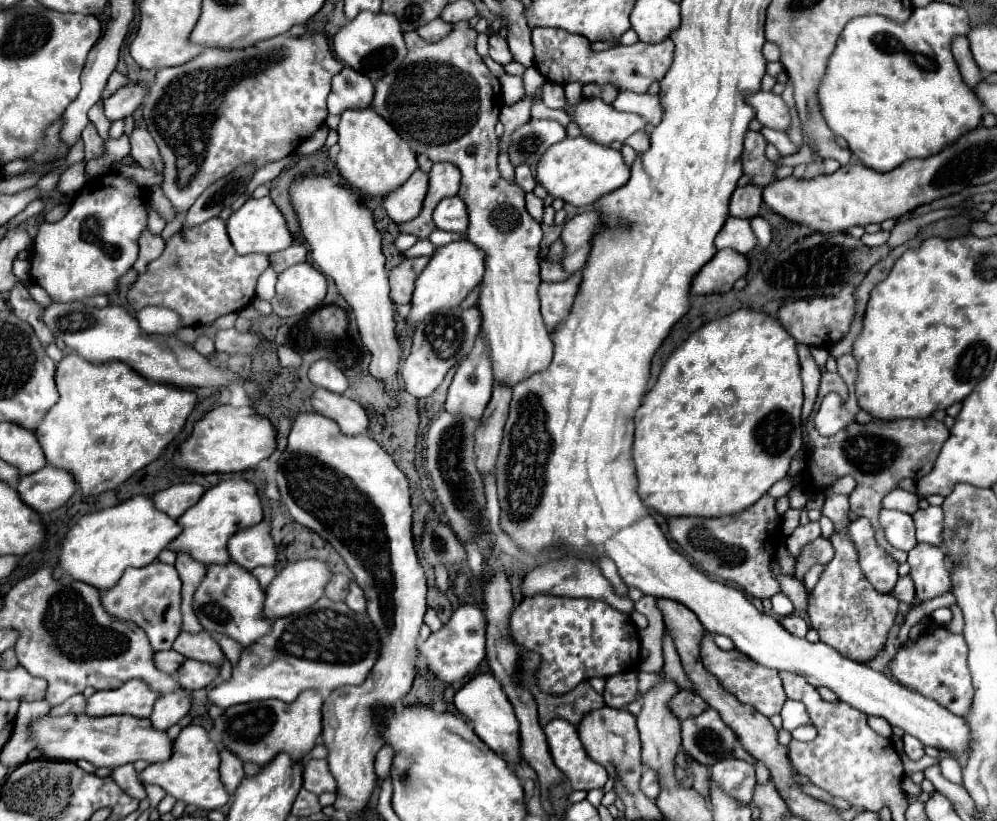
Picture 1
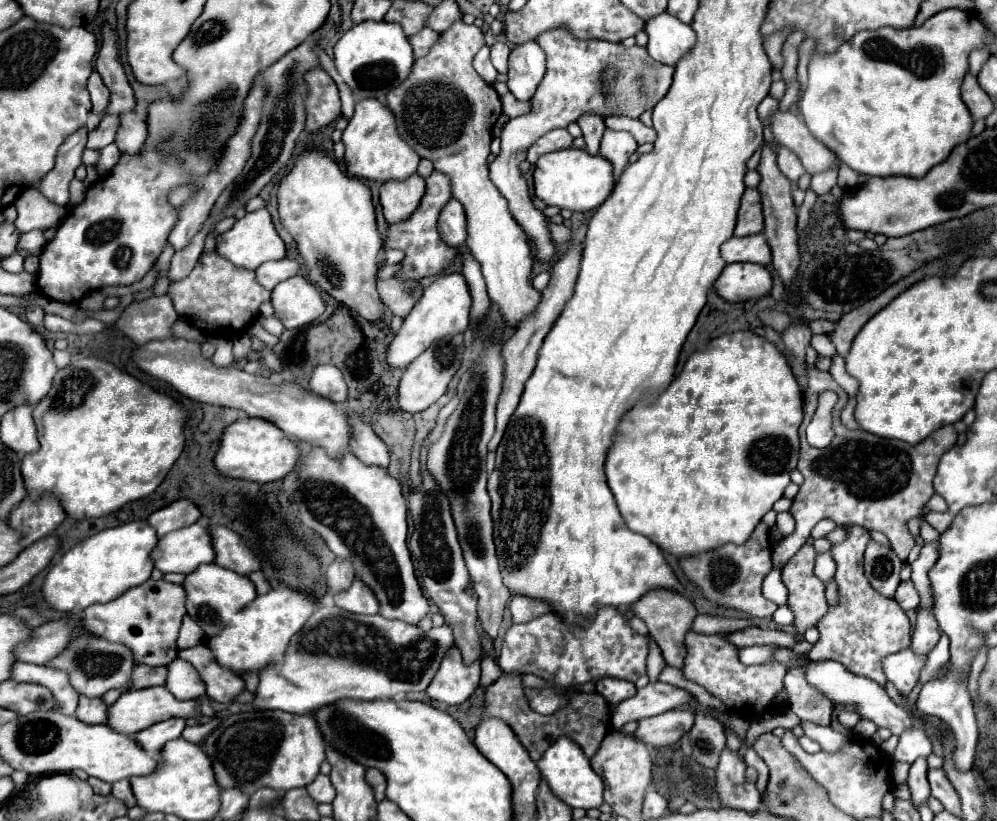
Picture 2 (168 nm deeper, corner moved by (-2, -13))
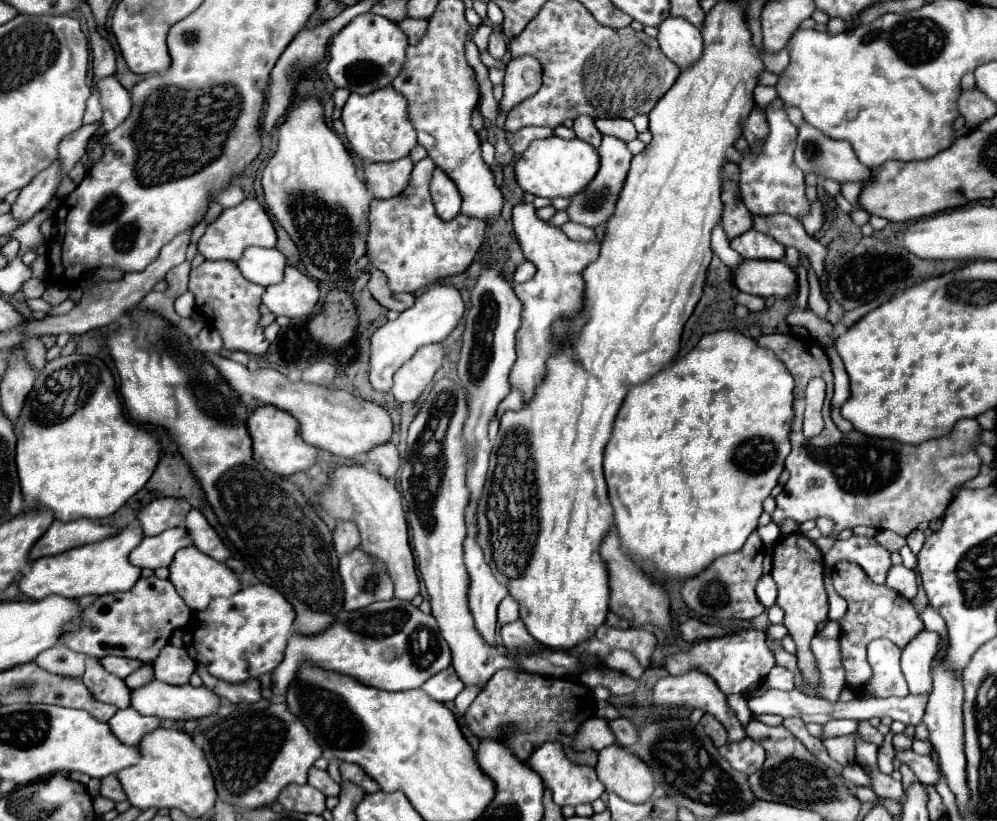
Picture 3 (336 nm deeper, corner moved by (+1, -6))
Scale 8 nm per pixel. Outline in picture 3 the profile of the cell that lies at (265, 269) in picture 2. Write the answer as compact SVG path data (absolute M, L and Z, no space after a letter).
M249 247L243 257L237 261L243 277L257 285L273 285L283 279L283 269L287 261L279 249L263 249L263 247Z

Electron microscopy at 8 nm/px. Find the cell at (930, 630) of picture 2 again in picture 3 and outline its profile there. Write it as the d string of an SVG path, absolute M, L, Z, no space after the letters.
M923 629L903 649L901 667L911 693L931 691L931 661L939 649L939 633Z

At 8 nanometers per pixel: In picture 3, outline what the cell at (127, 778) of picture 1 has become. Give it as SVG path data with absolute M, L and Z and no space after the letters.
M107 775L101 779L101 795L115 803L125 801L125 793L123 793L123 787L121 787L117 775Z

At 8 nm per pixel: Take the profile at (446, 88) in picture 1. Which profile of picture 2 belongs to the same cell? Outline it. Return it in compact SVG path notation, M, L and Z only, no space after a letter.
M458 18L446 32L440 34L438 42L430 48L430 52L414 62L408 80L404 80L404 84L388 92L386 104L396 116L400 136L418 152L420 158L432 160L434 168L450 178L452 196L458 202L462 202L468 218L466 246L470 248L476 262L482 266L482 274L488 286L488 296L498 306L504 322L508 326L516 326L520 324L520 320L524 320L524 316L528 316L528 312L532 312L532 308L536 308L536 302L540 302L540 292L536 292L530 282L530 274L532 274L530 240L512 218L506 200L502 198L502 194L498 192L498 188L492 184L488 176L488 154L492 140L490 132L494 122L502 114L500 108L502 104L496 90L490 84L486 84L472 68L472 58L482 46L484 46L482 30L478 26L468 26L462 22L462 18Z

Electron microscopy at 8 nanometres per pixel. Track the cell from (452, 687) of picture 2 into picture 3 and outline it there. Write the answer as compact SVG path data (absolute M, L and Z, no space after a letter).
M447 667L445 671L433 675L429 681L425 681L425 685L421 687L431 699L441 701L441 703L449 703L453 701L461 691L463 691L463 683L457 677L453 667Z

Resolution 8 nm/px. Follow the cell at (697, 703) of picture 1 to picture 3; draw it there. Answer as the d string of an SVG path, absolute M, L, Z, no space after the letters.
M621 717L621 719L615 719L609 723L615 737L617 737L617 743L621 747L633 747L637 743L637 727L631 719L627 717Z

